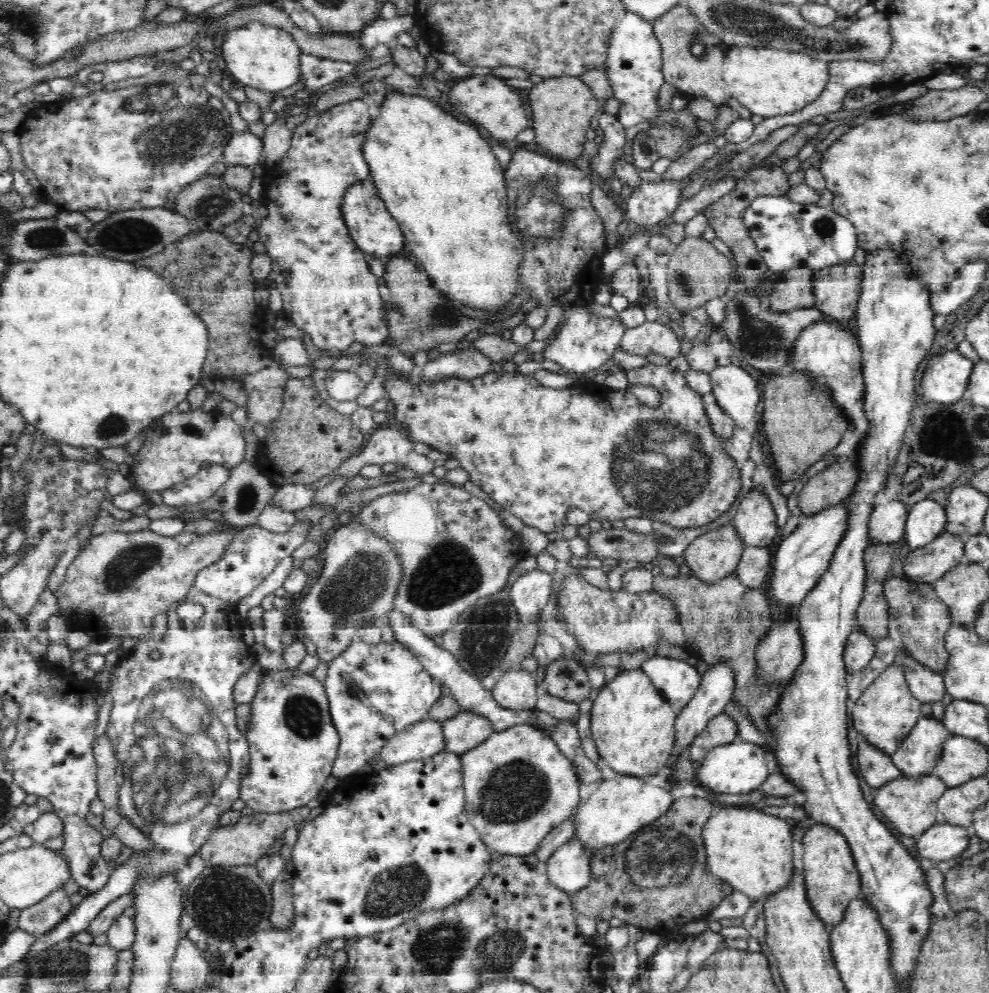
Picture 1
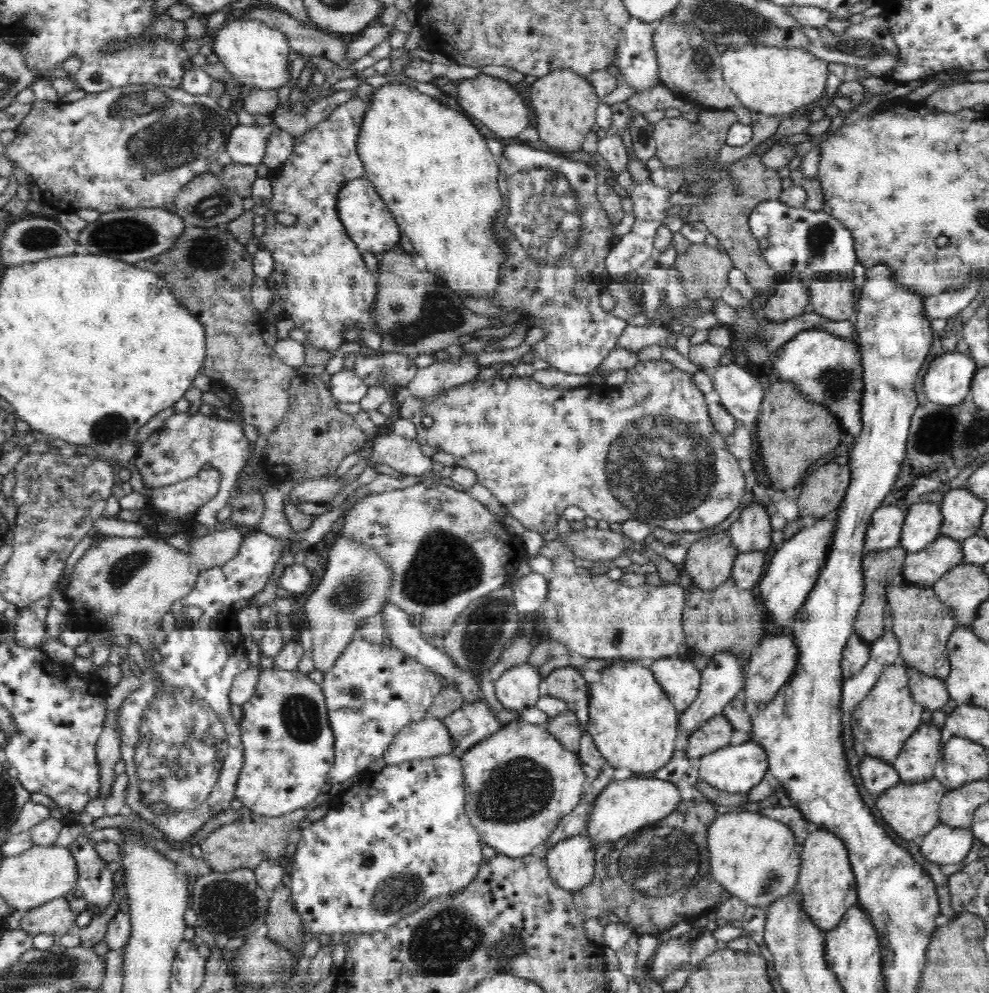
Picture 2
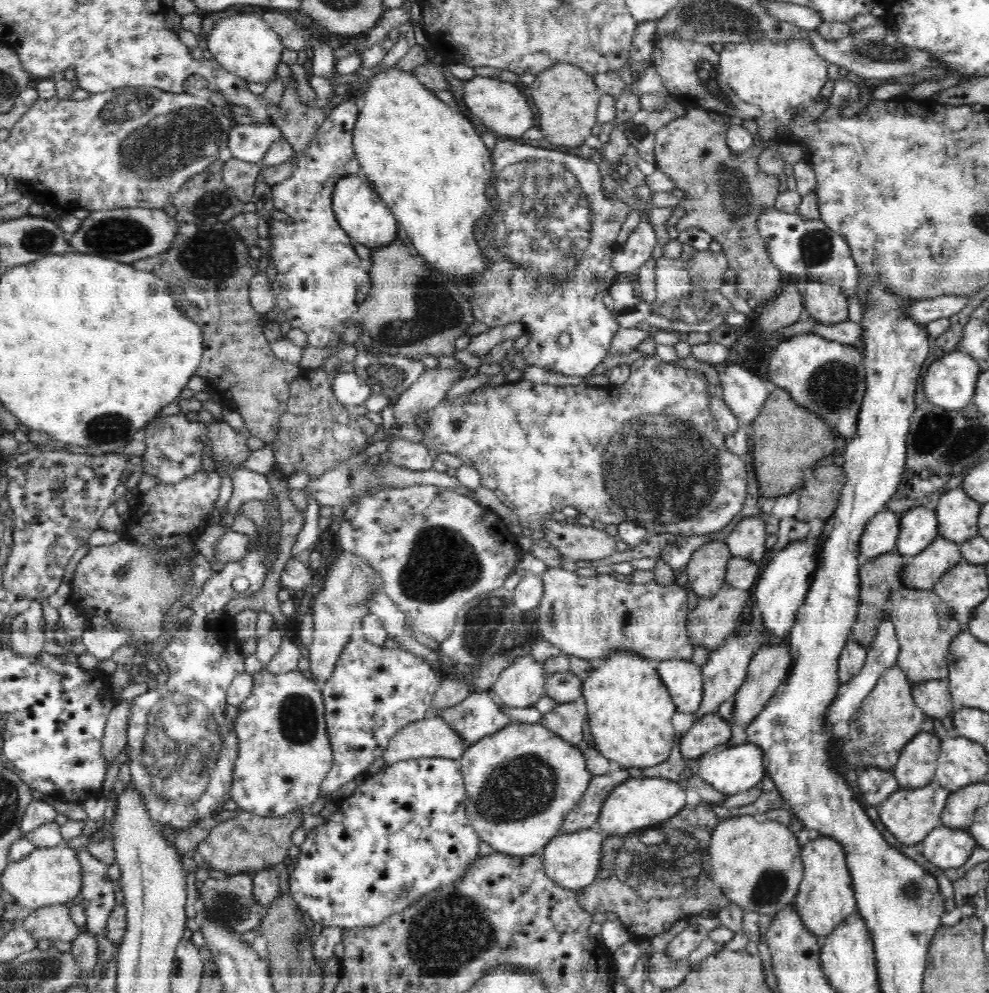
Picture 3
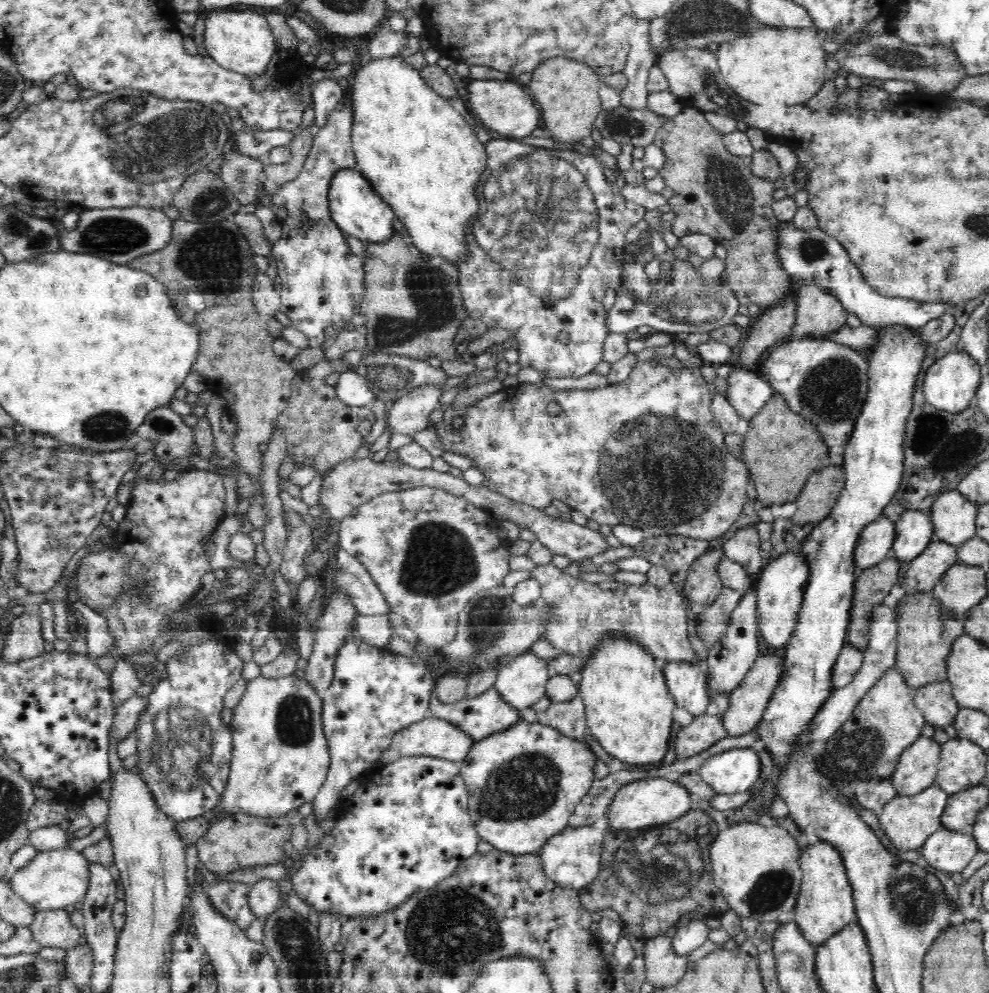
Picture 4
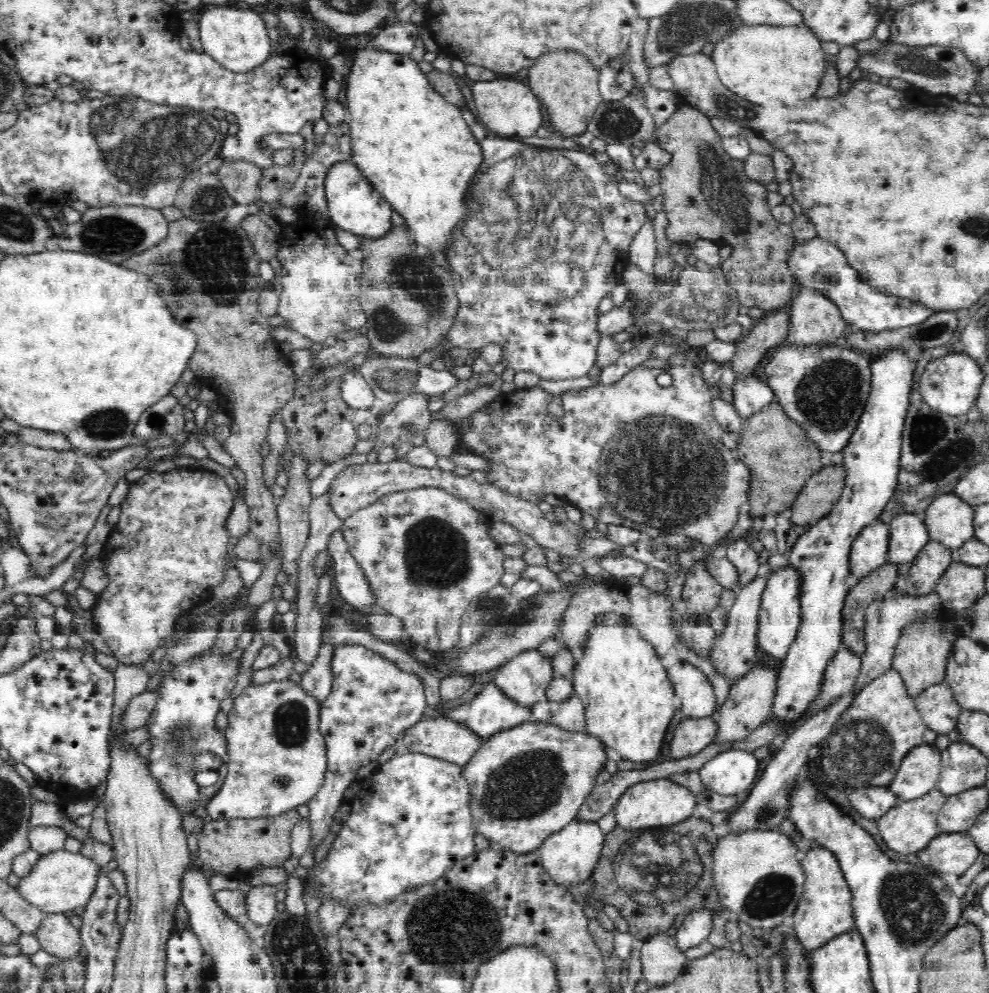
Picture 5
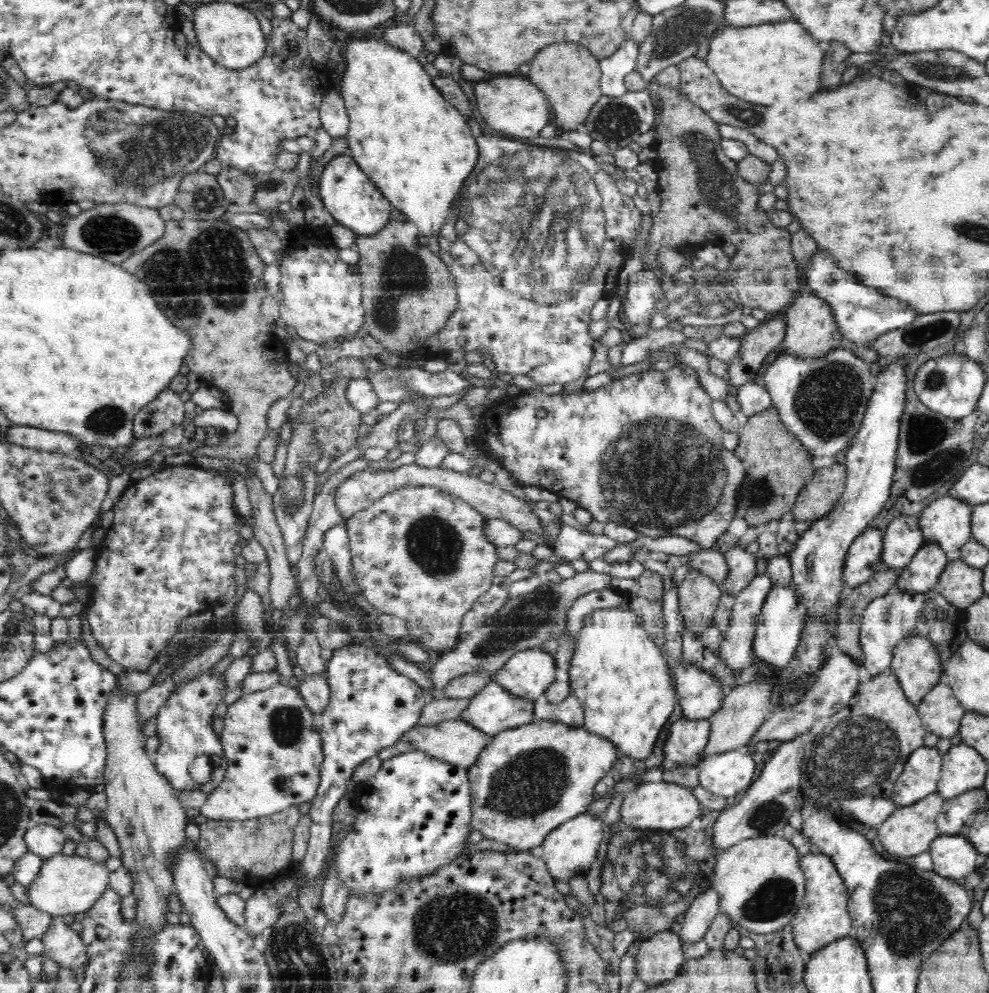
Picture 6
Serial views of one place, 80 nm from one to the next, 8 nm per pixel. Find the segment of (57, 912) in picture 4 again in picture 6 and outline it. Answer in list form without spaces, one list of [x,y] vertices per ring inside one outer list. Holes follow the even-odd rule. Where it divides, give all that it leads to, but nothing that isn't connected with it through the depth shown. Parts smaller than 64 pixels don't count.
[[[62,917],[52,918],[52,924],[40,940],[44,944],[43,954],[50,957],[58,966],[84,971],[88,964],[88,953],[81,940],[81,934],[66,925]]]

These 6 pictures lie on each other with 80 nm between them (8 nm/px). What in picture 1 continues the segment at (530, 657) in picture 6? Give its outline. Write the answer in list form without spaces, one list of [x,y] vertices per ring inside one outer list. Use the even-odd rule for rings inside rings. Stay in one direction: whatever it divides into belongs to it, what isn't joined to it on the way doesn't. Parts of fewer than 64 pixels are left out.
[[[520,667],[507,671],[491,691],[495,702],[507,709],[535,709],[539,689],[534,676]]]

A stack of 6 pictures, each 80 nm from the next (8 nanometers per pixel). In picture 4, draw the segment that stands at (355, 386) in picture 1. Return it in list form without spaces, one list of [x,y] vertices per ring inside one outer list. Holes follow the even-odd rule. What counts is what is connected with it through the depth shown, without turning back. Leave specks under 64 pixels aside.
[[[345,371],[339,375],[335,384],[338,398],[349,407],[360,407],[372,404],[375,393],[364,377],[357,371]]]

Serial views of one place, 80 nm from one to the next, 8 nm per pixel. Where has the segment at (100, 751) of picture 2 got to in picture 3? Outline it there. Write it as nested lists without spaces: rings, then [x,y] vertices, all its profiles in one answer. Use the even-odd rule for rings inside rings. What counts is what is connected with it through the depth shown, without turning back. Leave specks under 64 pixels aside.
[[[133,700],[118,703],[112,708],[107,718],[105,736],[102,742],[102,757],[112,762],[128,744],[127,722]]]

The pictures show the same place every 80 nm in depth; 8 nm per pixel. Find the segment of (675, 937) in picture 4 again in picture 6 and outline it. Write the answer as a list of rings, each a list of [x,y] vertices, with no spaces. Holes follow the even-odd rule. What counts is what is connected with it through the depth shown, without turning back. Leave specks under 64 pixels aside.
[[[714,882],[702,895],[692,901],[684,914],[682,928],[678,933],[682,944],[702,940],[708,926],[719,911],[719,896]]]

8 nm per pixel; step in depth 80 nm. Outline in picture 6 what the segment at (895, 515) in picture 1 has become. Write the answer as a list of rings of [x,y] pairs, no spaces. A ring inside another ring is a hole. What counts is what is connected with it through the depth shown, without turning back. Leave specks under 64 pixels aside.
[[[868,526],[854,539],[845,556],[841,602],[848,598],[854,588],[868,582],[874,574],[882,570],[884,531],[885,528]]]

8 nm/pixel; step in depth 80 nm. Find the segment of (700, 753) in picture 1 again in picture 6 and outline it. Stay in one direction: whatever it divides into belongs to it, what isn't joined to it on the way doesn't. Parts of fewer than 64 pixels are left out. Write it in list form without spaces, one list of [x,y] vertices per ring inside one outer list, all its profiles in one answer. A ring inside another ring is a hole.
[[[682,718],[670,728],[663,746],[663,764],[674,766],[698,756],[707,746],[712,732],[708,719],[689,720]]]

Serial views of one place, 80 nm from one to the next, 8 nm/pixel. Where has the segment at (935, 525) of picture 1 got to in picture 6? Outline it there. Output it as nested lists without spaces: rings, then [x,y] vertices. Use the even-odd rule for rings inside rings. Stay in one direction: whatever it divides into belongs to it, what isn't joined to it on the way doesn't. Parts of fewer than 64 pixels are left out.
[[[900,516],[885,527],[881,564],[883,568],[901,569],[926,543],[918,517]]]

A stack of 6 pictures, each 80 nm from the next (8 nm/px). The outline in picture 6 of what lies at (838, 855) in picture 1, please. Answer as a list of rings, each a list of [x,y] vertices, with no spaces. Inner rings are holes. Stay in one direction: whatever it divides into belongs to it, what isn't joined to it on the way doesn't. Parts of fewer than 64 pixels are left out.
[[[813,849],[803,855],[800,866],[805,874],[806,894],[790,925],[796,946],[812,954],[826,944],[853,935],[854,928],[848,906],[849,892],[831,857]]]

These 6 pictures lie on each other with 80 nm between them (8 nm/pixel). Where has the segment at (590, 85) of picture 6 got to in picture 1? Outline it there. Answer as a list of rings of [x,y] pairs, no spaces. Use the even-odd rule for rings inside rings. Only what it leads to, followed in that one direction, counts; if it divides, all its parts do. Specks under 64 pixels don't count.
[[[575,76],[543,77],[530,90],[530,106],[534,112],[535,142],[546,148],[550,154],[560,158],[578,158],[584,154],[586,130],[590,128],[592,118],[601,107],[599,99],[594,96],[592,89]]]

